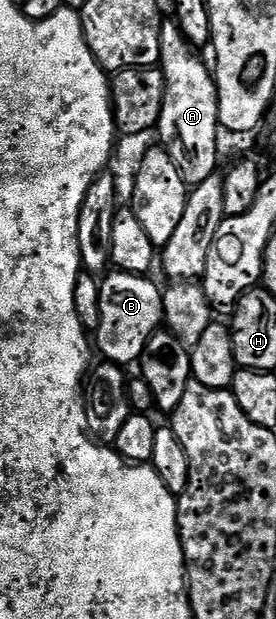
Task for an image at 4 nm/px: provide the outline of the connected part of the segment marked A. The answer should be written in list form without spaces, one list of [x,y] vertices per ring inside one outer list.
[[[166,21],[160,33],[160,66],[166,82],[164,109],[156,128],[161,146],[180,169],[184,181],[191,188],[198,187],[218,168],[218,87],[214,84],[211,68],[201,59],[199,52],[190,46],[177,22]]]

